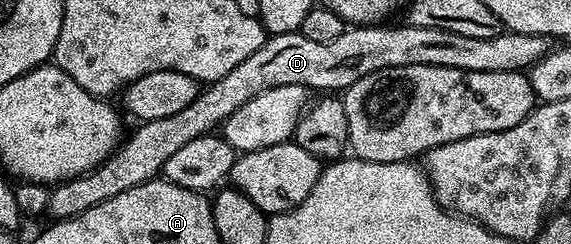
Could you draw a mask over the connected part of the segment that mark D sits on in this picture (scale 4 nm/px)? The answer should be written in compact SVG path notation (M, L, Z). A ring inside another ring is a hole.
M404 23L403 28L387 27L391 26L351 26L334 42L313 42L300 31L271 36L261 50L253 50L253 54L249 54L241 66L233 66L225 78L210 81L185 110L169 118L142 121L139 129L132 136L130 133L104 164L83 176L54 185L51 188L50 219L68 220L77 214L85 214L85 210L109 202L109 198L117 198L117 194L125 194L125 190L133 190L133 186L141 186L141 182L156 179L170 156L181 150L185 142L214 133L233 110L241 110L249 98L257 98L257 94L265 94L265 90L273 90L273 86L320 88L320 93L335 94L377 70L422 64L470 72L517 72L530 69L553 48L548 37L506 30L497 38L465 38L465 34L453 34L453 30L422 28L408 23Z

